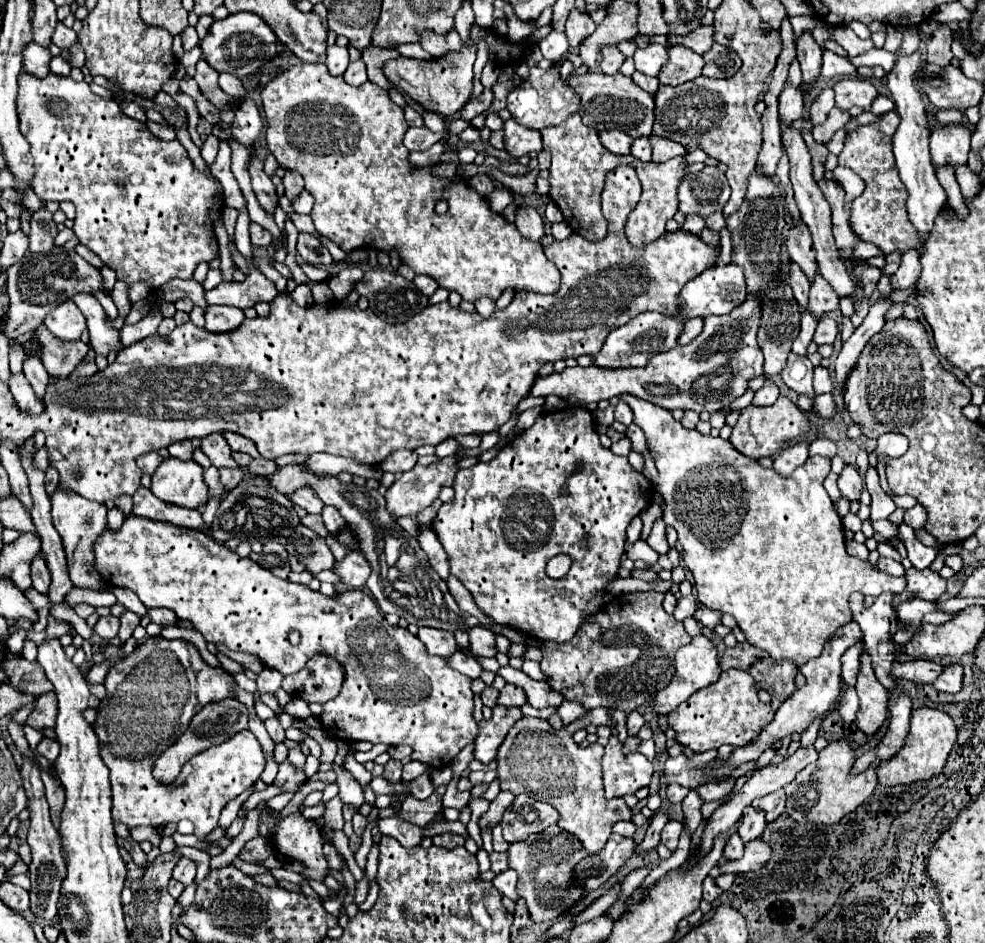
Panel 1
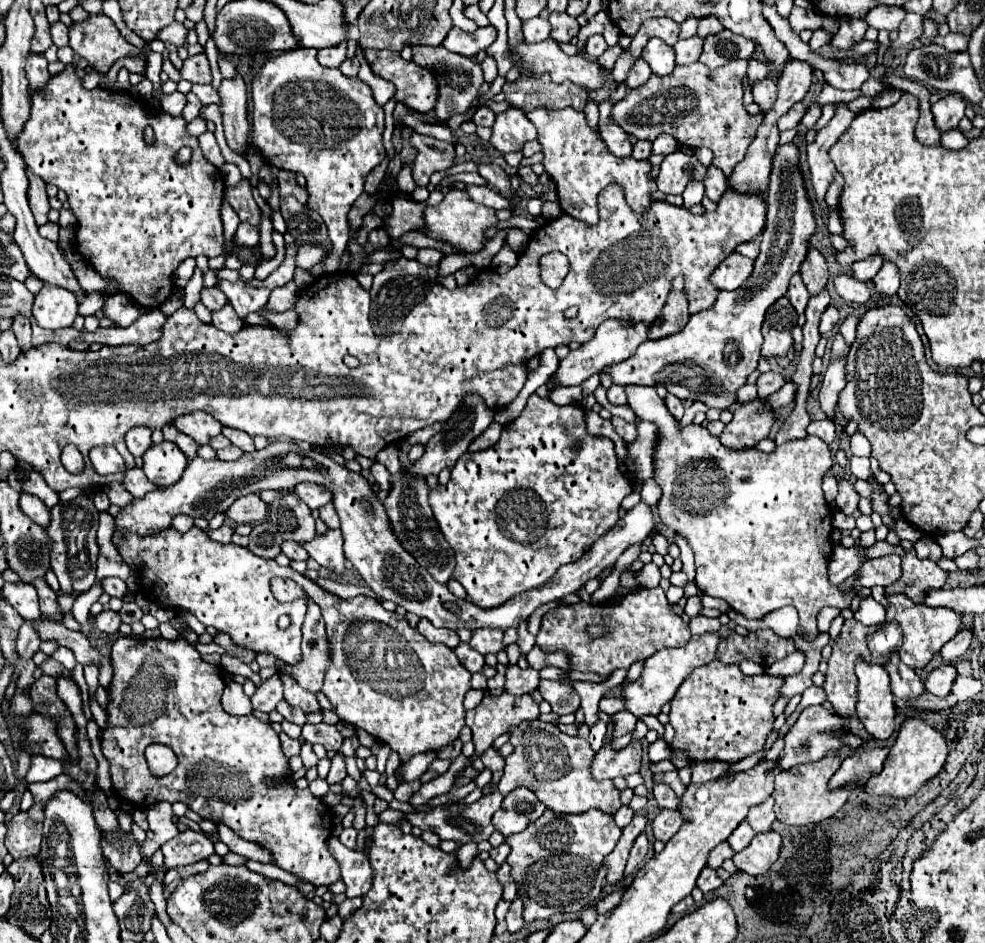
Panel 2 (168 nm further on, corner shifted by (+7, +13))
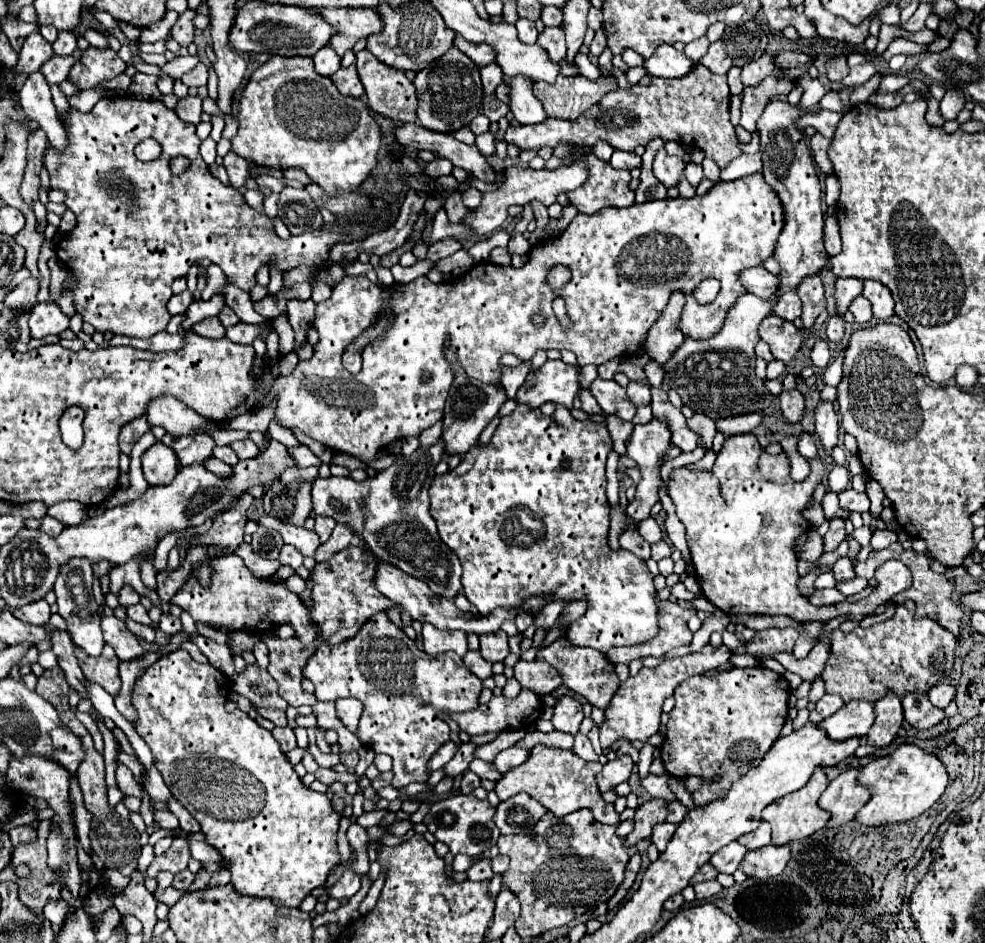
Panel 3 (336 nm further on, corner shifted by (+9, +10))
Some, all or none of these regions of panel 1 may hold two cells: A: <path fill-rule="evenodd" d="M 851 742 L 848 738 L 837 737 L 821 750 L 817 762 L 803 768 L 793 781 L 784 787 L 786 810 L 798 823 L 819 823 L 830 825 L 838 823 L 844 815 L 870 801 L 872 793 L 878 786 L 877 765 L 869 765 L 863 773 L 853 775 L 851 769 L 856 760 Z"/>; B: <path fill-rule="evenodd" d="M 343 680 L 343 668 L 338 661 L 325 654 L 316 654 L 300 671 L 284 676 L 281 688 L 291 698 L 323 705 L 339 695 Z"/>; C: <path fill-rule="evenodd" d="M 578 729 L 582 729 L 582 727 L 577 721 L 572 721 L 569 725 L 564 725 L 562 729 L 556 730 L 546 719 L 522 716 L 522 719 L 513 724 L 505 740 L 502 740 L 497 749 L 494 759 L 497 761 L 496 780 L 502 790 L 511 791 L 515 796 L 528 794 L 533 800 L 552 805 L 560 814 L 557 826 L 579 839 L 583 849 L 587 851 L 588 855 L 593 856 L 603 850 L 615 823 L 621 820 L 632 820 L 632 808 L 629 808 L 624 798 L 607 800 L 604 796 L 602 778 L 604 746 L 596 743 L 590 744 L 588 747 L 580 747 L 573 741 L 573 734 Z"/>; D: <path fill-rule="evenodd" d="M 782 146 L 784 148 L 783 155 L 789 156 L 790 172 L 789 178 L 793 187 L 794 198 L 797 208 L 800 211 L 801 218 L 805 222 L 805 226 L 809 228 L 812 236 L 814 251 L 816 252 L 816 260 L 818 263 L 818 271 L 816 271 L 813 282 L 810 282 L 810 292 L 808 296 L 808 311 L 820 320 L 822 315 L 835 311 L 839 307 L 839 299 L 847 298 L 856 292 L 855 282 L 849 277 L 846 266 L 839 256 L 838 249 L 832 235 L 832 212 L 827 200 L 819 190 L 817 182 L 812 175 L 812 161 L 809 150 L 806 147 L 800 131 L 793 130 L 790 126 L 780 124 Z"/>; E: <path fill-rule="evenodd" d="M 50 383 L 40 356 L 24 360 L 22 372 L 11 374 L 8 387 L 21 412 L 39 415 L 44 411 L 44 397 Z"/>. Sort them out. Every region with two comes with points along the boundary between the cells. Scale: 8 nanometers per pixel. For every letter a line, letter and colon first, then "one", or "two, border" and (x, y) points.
A: one
B: one
C: one
D: two, border (818, 269), (821, 276), (840, 297)
E: two, border (22, 372), (34, 395), (43, 402)

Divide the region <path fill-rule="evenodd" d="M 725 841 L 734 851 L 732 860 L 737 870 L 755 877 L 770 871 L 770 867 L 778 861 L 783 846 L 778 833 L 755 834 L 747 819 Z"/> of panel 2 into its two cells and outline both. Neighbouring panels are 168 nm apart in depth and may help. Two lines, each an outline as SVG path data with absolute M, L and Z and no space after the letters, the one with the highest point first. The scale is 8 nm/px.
M745 819L725 841L728 842L730 848L734 851L734 855L736 855L736 853L745 850L746 846L750 845L752 839L754 839L754 835L754 830L752 830L752 827L748 824L747 819Z
M776 832L755 834L750 845L736 853L732 860L738 871L759 877L767 874L770 867L778 861L782 846L782 838Z

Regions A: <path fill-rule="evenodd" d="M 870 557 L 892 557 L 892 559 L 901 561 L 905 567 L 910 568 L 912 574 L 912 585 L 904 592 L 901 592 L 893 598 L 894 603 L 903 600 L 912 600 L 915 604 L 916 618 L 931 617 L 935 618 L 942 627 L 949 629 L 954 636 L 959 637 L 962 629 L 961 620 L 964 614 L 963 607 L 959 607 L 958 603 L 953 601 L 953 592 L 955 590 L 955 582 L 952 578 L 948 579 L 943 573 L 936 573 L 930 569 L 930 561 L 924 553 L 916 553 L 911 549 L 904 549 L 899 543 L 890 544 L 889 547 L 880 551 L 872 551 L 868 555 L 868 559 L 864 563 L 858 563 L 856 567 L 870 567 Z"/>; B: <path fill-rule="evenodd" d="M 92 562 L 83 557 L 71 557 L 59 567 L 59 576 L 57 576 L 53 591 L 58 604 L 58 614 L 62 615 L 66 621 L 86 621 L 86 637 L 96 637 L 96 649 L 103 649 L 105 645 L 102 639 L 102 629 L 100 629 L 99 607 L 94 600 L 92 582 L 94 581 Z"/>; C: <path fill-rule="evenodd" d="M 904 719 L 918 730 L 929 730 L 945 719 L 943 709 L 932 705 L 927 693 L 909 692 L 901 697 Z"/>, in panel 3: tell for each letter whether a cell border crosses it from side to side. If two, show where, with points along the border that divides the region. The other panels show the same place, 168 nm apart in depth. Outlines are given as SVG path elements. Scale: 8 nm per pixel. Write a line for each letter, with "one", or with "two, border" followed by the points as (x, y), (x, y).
A: one
B: one
C: one

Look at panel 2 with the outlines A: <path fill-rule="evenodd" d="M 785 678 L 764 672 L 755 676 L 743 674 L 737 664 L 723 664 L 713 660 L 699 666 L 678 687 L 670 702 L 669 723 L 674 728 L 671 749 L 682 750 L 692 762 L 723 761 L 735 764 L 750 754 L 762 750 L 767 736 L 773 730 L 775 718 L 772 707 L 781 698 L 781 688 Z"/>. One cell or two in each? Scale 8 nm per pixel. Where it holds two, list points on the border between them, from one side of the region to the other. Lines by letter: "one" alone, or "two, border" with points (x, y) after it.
A: one

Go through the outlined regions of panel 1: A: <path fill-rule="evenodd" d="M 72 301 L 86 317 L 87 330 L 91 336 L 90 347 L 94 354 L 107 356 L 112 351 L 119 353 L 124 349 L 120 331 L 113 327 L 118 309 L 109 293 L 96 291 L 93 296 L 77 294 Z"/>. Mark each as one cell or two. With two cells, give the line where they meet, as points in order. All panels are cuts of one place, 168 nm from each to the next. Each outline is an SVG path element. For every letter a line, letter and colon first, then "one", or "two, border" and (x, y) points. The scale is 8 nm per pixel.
A: two, border (93, 295), (100, 303), (102, 310), (113, 320)

